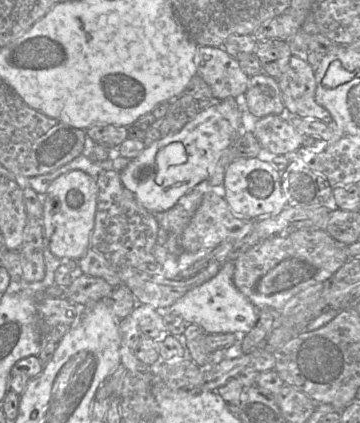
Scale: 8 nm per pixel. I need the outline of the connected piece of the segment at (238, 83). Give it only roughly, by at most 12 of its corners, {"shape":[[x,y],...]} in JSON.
{"shape":[[198,46],[197,75],[215,101],[243,97],[250,77],[224,47]]}

